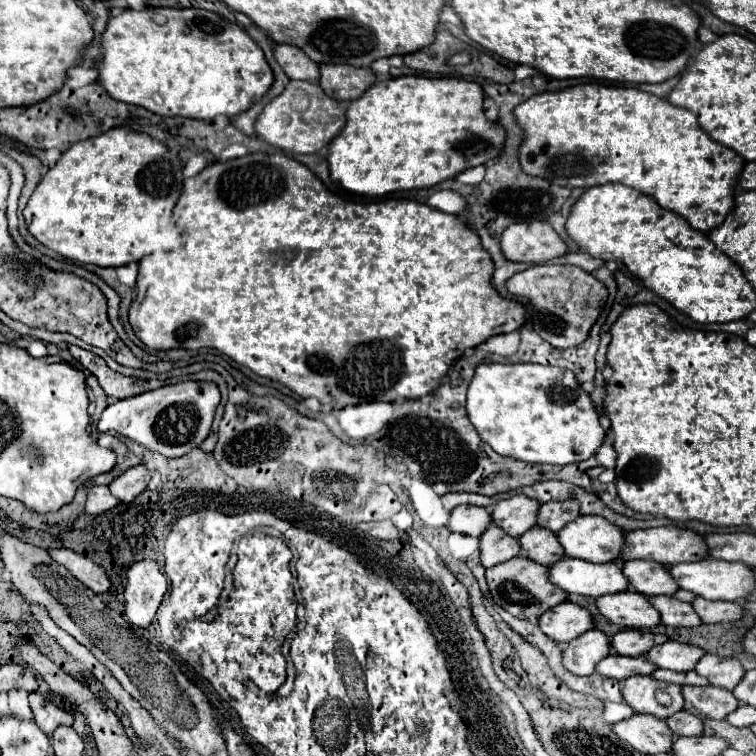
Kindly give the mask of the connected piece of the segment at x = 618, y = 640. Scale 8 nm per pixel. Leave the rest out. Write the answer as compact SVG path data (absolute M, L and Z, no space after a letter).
M622 630L612 638L612 650L622 656L640 656L652 646L664 644L666 634L652 634L648 630Z

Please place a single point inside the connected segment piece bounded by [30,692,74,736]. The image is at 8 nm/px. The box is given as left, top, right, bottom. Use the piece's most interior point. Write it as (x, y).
(47, 715)

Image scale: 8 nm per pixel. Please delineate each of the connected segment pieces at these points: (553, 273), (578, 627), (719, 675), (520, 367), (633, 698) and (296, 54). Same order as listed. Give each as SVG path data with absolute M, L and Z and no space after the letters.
M530 266L528 270L514 274L506 286L514 296L526 296L532 302L536 320L540 322L534 324L536 332L556 348L572 348L582 344L608 300L608 288L592 274L576 266Z
M562 602L540 618L540 628L556 642L570 642L594 628L592 614L572 602Z
M706 654L698 666L696 672L706 676L710 680L710 684L720 686L720 688L728 688L734 690L738 686L738 682L742 680L742 676L746 674L746 670L742 668L738 658L722 658L722 656L714 656L714 654Z
M480 364L468 388L468 416L480 438L498 454L540 464L572 464L592 458L604 442L604 428L590 394L576 380L572 370L542 364Z
M632 676L624 680L622 694L626 704L638 714L652 714L662 720L684 708L682 686L658 682L652 676Z
M280 44L276 46L274 56L292 80L318 80L320 78L320 70L318 70L320 66L312 62L306 54L302 54L302 50L298 50L296 46Z

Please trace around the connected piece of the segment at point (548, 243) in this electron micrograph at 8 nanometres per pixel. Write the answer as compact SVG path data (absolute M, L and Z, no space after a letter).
M540 220L510 224L502 234L500 248L508 260L526 264L548 262L568 252L568 246L554 232L554 228L548 222Z

